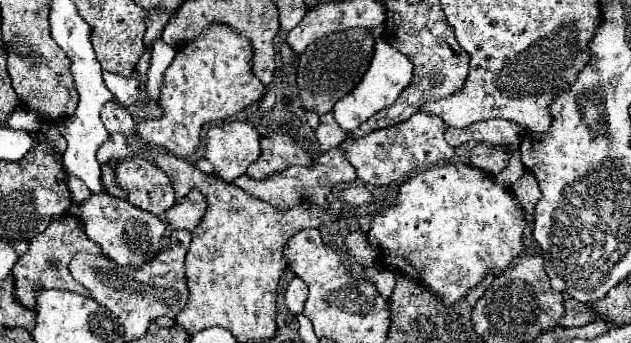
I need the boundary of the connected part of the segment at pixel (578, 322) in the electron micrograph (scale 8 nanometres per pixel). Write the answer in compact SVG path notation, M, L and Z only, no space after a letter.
M565 299L565 317L559 319L557 327L583 327L591 321L595 321L595 317L591 317L589 305L583 305L575 299Z

